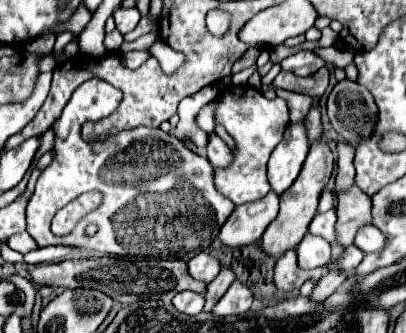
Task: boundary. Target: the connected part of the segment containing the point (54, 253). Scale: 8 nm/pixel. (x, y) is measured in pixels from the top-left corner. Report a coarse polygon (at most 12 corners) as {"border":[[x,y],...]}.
{"border":[[48,246],[25,254],[27,264],[59,262],[73,252],[69,246]]}

